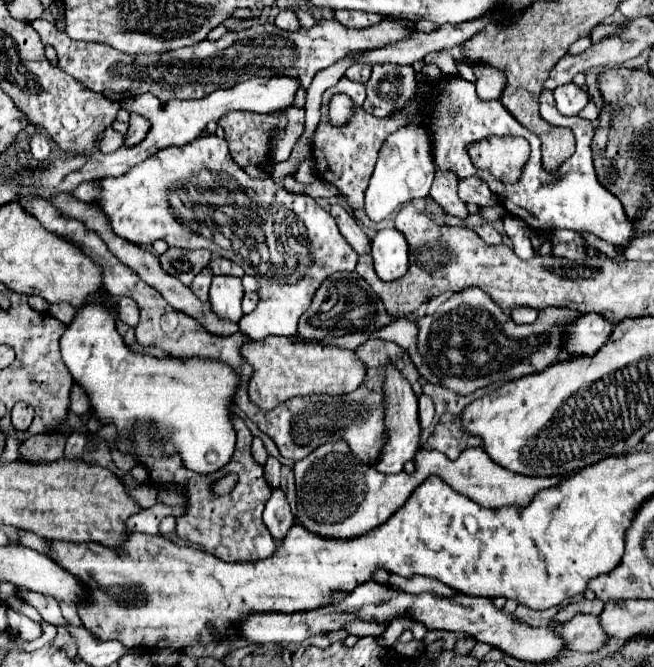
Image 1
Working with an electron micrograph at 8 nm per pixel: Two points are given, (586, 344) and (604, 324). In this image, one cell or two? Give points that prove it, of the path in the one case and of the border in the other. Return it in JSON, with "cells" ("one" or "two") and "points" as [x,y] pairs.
{"cells":"one","points":[[597,338]]}

